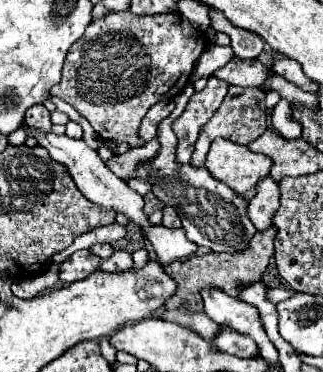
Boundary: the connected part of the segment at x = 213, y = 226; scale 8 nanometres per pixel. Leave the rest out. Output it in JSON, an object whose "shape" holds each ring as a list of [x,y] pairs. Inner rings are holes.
{"shape":[[[175,113],[161,121],[157,137],[161,143],[159,155],[151,163],[143,163],[137,169],[137,179],[151,181],[153,183],[153,195],[161,199],[165,205],[171,205],[177,209],[183,229],[187,233],[187,239],[195,245],[209,247],[217,253],[235,253],[239,249],[247,249],[251,237],[257,233],[257,229],[251,225],[251,219],[247,217],[247,201],[239,195],[235,195],[229,187],[221,185],[205,167],[193,167],[193,165],[179,165],[175,159],[177,149],[177,137],[171,129],[171,121],[175,119]]]}

